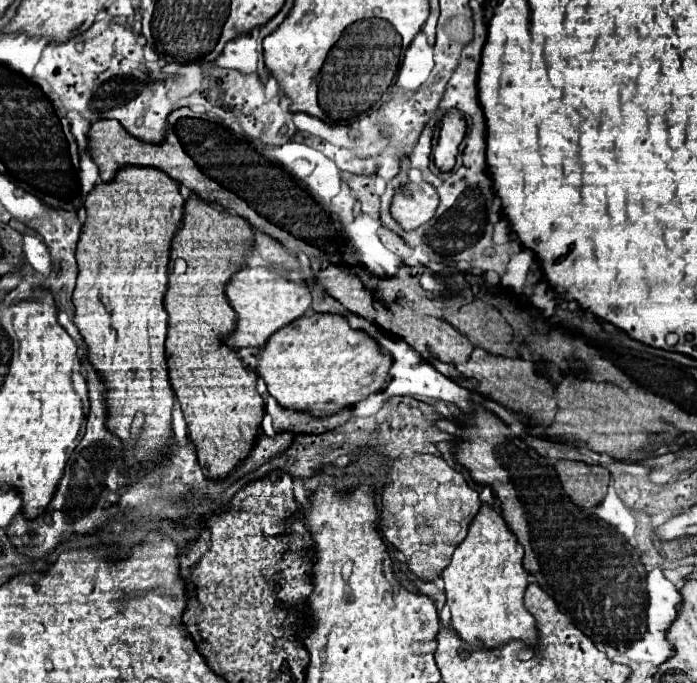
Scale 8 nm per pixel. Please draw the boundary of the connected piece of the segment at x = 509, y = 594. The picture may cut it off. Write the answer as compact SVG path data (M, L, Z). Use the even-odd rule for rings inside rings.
M487 504L473 518L467 538L455 548L451 564L441 574L445 582L451 626L457 636L477 650L491 650L519 640L525 646L537 646L535 618L523 604L529 574L523 568L523 546L507 528L505 520Z

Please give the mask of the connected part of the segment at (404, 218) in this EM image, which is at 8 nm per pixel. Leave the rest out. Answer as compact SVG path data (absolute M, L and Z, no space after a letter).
M427 182L403 184L391 202L391 216L403 230L415 230L435 216L439 196Z

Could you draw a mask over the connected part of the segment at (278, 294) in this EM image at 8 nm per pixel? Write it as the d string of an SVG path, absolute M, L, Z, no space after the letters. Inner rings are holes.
M243 266L241 270L237 270L225 286L225 296L237 314L237 324L233 334L223 338L223 342L229 344L229 348L233 350L245 346L261 348L271 334L291 324L293 320L301 318L311 306L311 294L305 282L285 280L265 266L257 266L257 268Z

